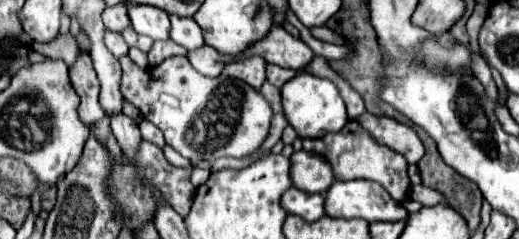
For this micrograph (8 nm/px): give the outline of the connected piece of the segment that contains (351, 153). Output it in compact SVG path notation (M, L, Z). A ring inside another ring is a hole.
M350 120L339 133L327 133L319 139L303 139L303 149L323 155L331 165L337 181L349 179L369 179L383 185L393 199L403 201L409 193L409 177L407 177L407 161L403 155L393 149L377 143L355 120Z

